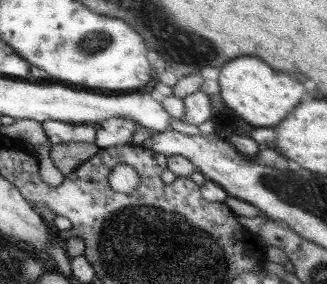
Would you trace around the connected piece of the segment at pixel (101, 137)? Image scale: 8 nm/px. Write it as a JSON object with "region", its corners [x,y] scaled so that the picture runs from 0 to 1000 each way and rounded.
{"region":[[[336,412],[303,437],[291,437],[287,451],[294,454],[287,504],[303,525],[388,507],[391,489],[434,468],[419,430],[382,412]]]}

